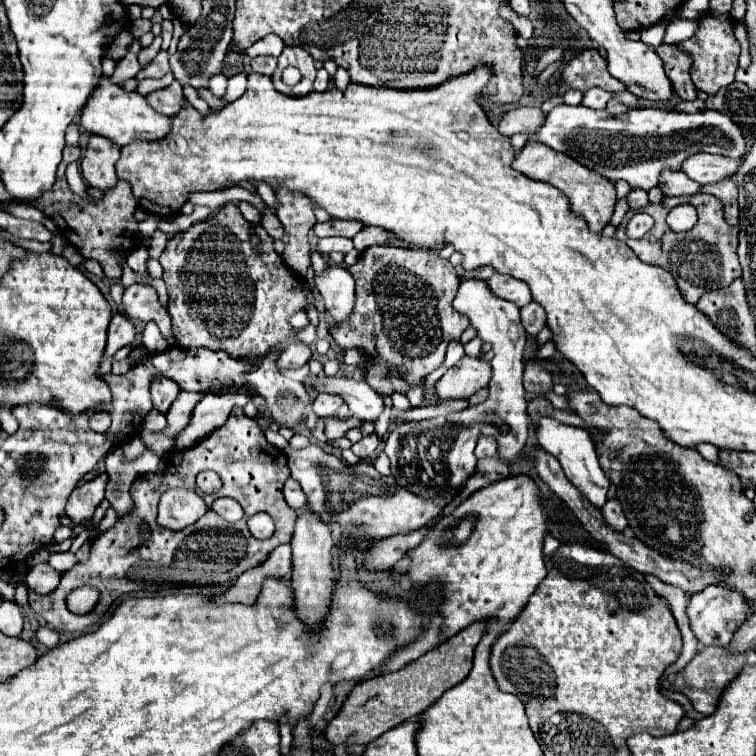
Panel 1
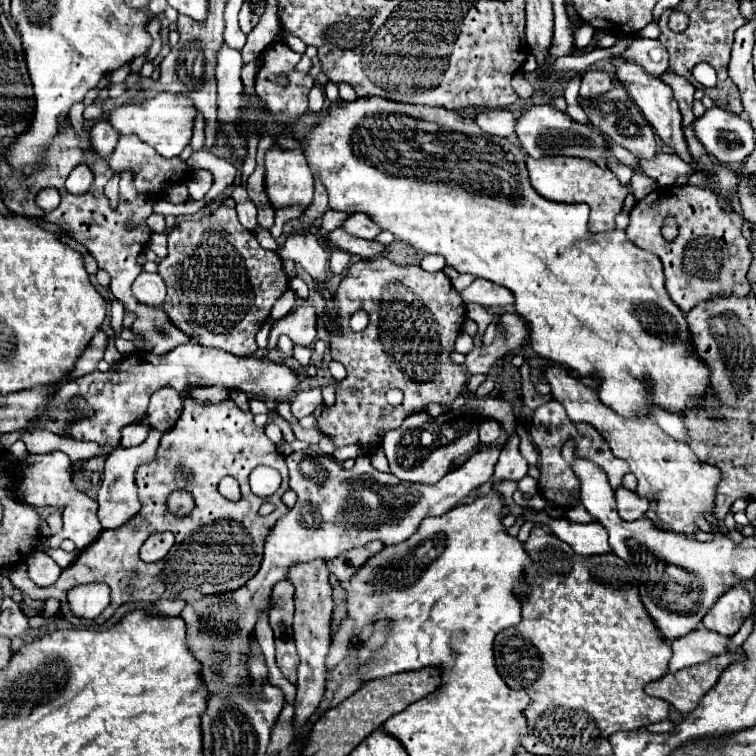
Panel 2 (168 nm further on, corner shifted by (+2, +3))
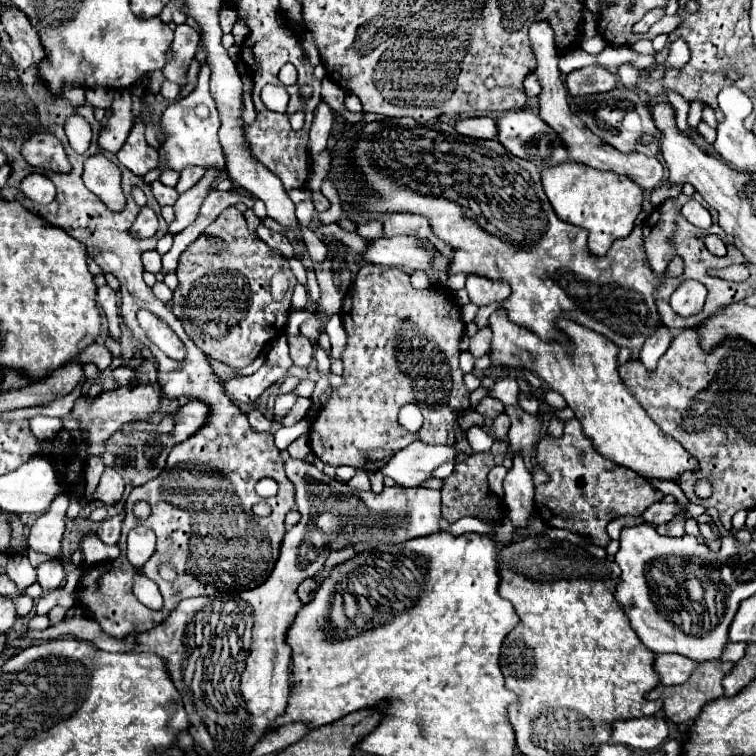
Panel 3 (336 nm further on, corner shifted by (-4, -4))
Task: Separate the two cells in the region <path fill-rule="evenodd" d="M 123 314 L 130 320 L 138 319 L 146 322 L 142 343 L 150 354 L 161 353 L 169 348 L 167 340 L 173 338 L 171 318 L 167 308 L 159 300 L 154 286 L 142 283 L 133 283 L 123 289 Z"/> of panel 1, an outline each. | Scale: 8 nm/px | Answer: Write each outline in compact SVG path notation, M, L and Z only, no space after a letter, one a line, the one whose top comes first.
M133 283L123 289L122 297L123 314L130 320L138 319L143 322L154 320L161 334L166 340L173 338L171 318L167 308L159 300L158 292L154 286L142 283Z
M154 320L146 322L142 335L141 344L143 344L148 351L150 351L151 355L152 353L161 353L169 348L167 340L161 334L159 327Z

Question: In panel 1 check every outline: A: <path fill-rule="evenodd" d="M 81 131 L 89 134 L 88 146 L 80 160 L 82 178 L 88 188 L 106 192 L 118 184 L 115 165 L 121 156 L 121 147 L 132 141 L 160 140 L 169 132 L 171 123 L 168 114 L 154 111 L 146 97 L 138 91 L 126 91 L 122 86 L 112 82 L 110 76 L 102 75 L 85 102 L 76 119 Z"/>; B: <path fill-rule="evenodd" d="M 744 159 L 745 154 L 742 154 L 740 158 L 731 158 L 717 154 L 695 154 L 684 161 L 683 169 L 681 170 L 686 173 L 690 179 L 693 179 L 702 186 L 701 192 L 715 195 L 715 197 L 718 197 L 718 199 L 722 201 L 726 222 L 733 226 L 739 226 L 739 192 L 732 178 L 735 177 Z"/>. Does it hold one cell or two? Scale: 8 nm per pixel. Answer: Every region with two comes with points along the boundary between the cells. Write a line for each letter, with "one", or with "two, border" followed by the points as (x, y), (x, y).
A: two, border (89, 134), (104, 136), (120, 147)
B: two, border (731, 179), (727, 178), (717, 183), (704, 184), (702, 186)

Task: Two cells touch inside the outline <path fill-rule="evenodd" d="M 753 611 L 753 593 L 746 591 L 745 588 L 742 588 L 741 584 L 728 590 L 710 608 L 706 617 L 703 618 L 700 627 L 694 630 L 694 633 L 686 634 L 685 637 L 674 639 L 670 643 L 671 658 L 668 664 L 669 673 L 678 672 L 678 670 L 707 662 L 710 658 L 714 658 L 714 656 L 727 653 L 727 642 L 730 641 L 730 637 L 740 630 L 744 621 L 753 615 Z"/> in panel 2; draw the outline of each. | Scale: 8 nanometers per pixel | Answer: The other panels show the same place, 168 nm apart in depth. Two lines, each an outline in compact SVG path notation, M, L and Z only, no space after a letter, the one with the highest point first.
M739 584L718 598L703 618L701 626L721 636L732 637L740 630L744 621L753 615L753 611L753 593Z
M701 625L697 630L694 630L694 633L674 639L670 643L669 673L707 662L714 656L727 653L728 641L730 641L730 637L721 636Z

